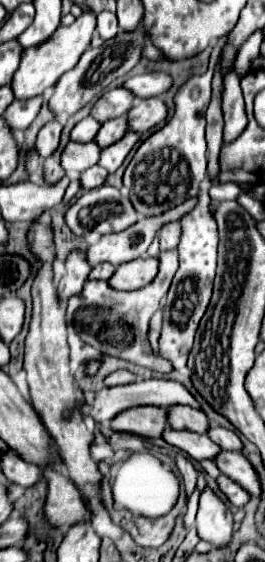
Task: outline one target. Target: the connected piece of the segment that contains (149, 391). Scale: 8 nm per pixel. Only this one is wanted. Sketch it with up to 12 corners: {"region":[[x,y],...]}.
{"region":[[151,378],[101,388],[87,412],[97,424],[143,404],[189,404],[179,382]]}

